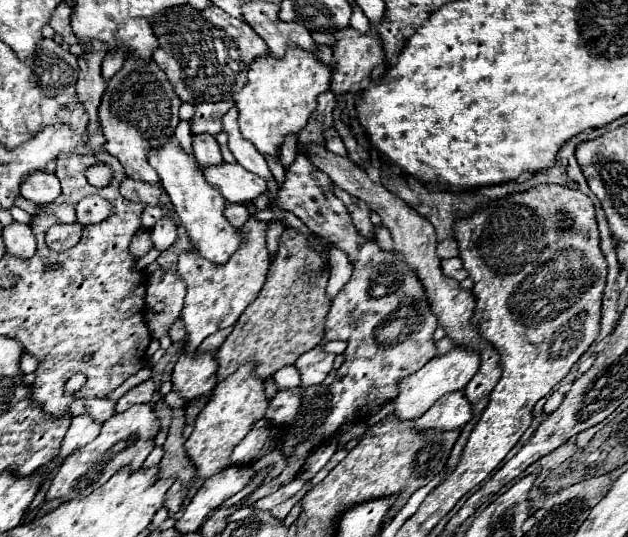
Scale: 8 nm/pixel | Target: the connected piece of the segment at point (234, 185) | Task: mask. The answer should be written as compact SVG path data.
M222 164L222 166L210 166L204 170L204 178L220 190L220 194L228 202L246 202L254 200L260 194L266 192L266 182L242 168L240 164Z

